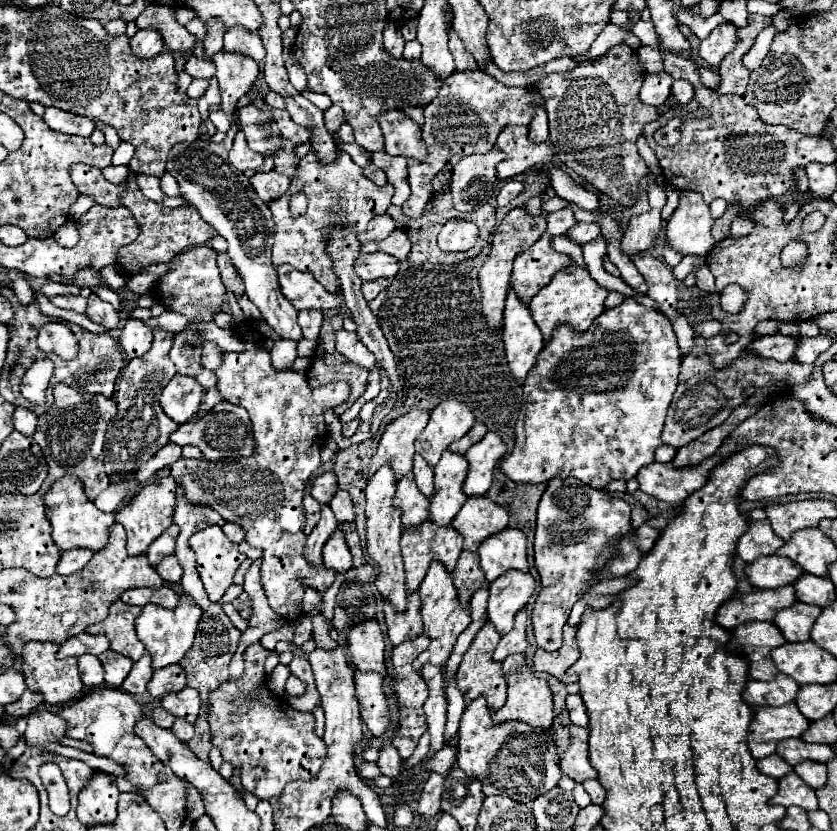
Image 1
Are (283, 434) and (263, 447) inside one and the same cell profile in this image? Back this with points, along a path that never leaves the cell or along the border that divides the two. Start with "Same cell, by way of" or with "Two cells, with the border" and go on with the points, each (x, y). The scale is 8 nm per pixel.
Same cell, by way of (271, 438)

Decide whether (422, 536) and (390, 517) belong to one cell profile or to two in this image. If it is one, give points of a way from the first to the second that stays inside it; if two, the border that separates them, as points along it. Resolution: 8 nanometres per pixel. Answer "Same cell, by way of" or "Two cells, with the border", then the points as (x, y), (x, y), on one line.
Two cells, with the border (403, 527), (403, 534), (401, 537), (401, 555), (403, 558), (403, 565), (405, 570), (407, 592)

